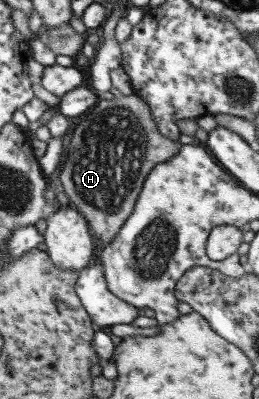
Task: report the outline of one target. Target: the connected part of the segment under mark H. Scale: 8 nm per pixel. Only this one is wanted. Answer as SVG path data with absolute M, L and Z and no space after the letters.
M134 93L120 99L102 98L75 127L69 145L65 145L67 158L59 181L103 244L114 241L125 219L131 215L149 172L179 150L179 142L165 137L157 129L151 112L147 102Z

